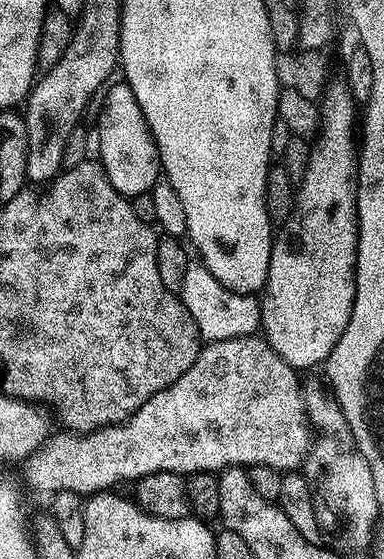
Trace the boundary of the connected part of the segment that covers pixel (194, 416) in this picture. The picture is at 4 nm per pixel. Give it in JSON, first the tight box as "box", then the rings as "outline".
{"box":[20,336,312,496],"outline":[[[249,336],[241,338],[224,339],[219,342],[207,341],[202,347],[202,351],[196,356],[192,368],[180,376],[168,388],[156,392],[156,396],[148,399],[139,410],[134,413],[127,422],[119,422],[116,426],[101,426],[98,430],[93,430],[90,434],[79,434],[77,432],[61,432],[62,434],[51,433],[27,458],[23,458],[20,463],[22,478],[26,481],[26,486],[30,490],[35,490],[38,494],[53,496],[60,492],[76,492],[83,496],[89,496],[99,492],[109,491],[111,488],[118,488],[121,482],[133,484],[146,474],[152,472],[172,472],[189,476],[191,474],[209,474],[211,472],[221,472],[227,470],[229,466],[241,466],[249,468],[252,466],[269,466],[271,470],[281,470],[283,472],[294,472],[305,463],[307,454],[310,453],[310,443],[312,441],[312,427],[306,416],[306,400],[304,397],[304,386],[298,383],[299,375],[293,366],[289,366],[271,346],[266,343],[265,337]]]}

